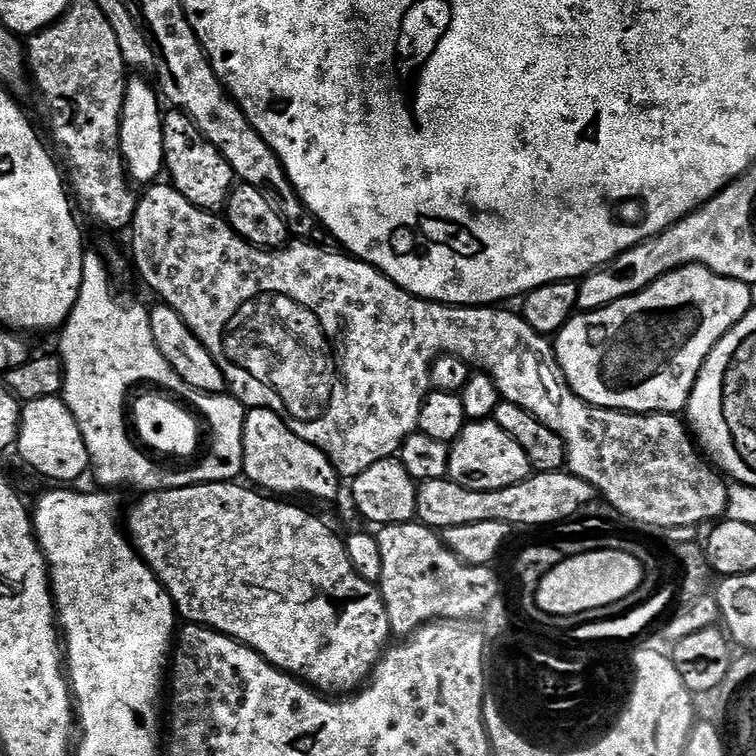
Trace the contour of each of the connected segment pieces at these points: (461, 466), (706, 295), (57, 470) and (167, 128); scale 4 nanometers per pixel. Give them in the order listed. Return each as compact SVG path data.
M491 419L465 424L462 434L450 445L447 479L458 486L466 486L466 490L502 490L527 480L531 475L533 470L522 446L518 446L518 442L514 442L514 438Z
M692 264L688 268L679 268L673 272L667 272L662 278L654 281L649 288L638 294L622 298L610 306L598 309L597 312L585 312L573 316L554 337L556 360L562 366L564 377L572 388L572 392L578 394L578 398L582 398L587 404L593 404L599 408L613 408L619 412L638 412L641 414L654 412L683 413L687 409L694 382L698 378L710 350L714 350L718 341L754 307L752 292L753 289L749 285L743 284L741 280L719 276L711 272L710 269L703 268L701 264Z
M47 396L27 401L20 409L20 432L16 436L15 447L20 448L20 456L40 476L52 482L72 482L83 472L89 471L88 451L74 422L74 414L65 406L60 396Z
M179 110L164 112L164 167L173 188L194 206L207 212L219 213L227 205L229 195L237 183L230 162L218 154L215 146L198 130L186 113Z

